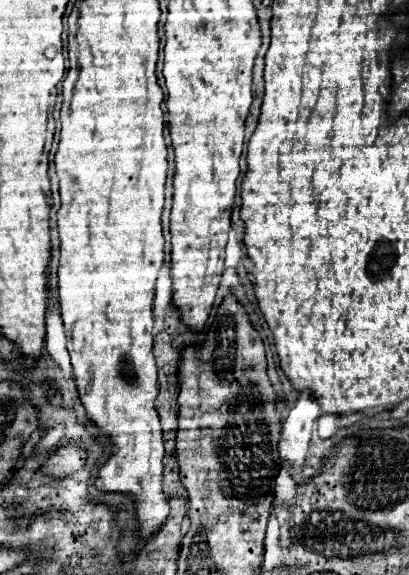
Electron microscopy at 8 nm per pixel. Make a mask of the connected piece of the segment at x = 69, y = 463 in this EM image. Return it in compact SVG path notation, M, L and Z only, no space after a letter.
M65 445L45 461L43 473L51 477L67 477L85 467L85 457L87 457L85 451L77 449L75 445Z

